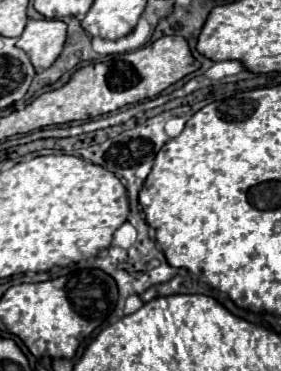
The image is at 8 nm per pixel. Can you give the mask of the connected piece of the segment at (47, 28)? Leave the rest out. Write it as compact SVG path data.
M29 19L17 45L29 55L33 67L47 69L63 51L67 25L61 19Z

